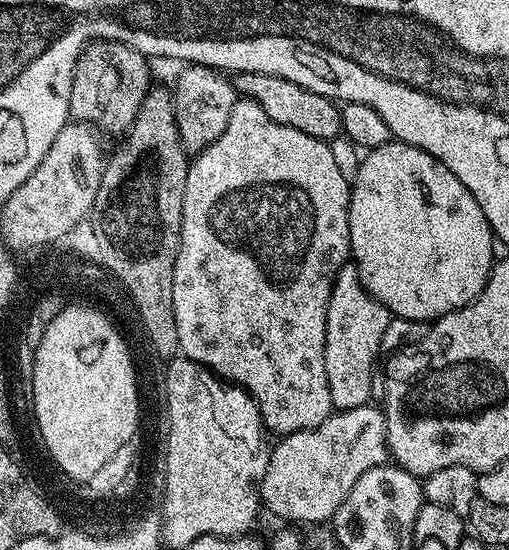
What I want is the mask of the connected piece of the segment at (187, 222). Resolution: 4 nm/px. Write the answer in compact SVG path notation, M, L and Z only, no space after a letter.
M250 98L236 99L233 114L229 114L229 126L225 126L221 138L213 141L204 152L198 153L190 161L187 170L181 242L173 270L173 314L177 322L178 351L184 357L206 366L216 377L224 376L227 379L224 381L242 388L250 399L252 396L259 407L259 416L264 426L271 432L279 432L280 437L321 426L321 422L325 422L325 418L329 418L333 411L329 378L325 378L325 326L331 284L339 269L348 263L351 254L350 201L351 184L341 175L337 161L333 159L330 143L273 122L262 106Z

